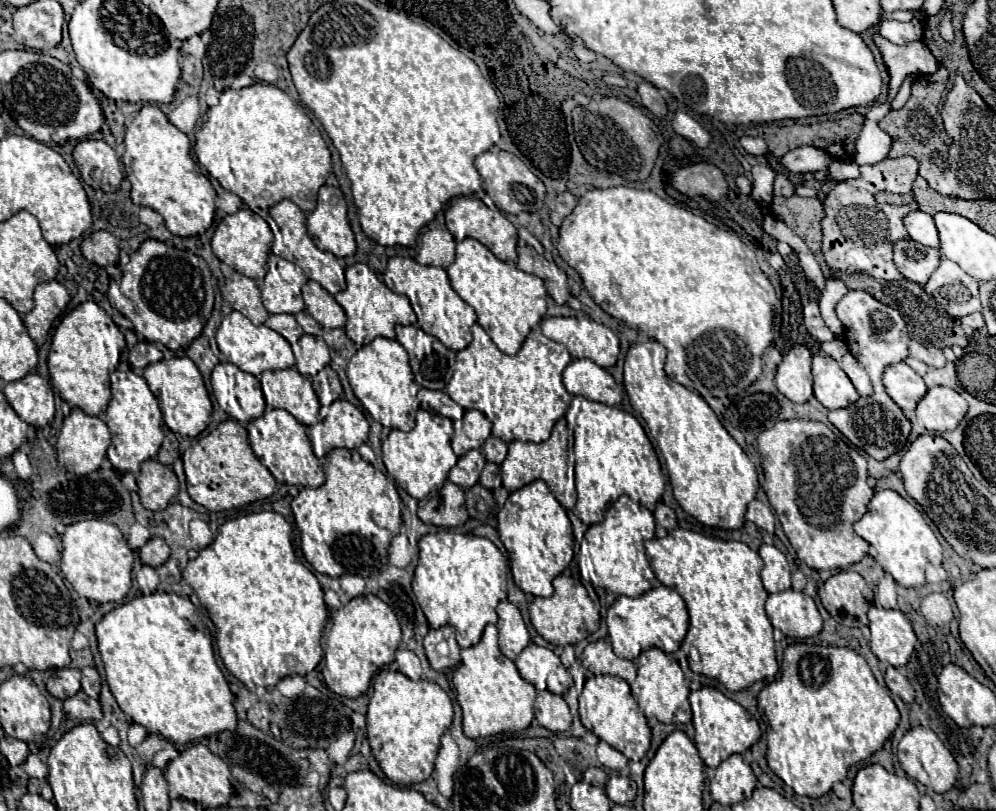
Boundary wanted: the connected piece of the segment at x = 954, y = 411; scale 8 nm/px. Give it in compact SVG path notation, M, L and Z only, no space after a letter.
M934 386L916 406L916 420L928 432L946 432L956 428L968 410L966 400L952 388Z

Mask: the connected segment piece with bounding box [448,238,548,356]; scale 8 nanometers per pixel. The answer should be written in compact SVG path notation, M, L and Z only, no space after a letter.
M466 238L456 244L456 260L448 268L448 278L456 294L476 310L478 324L508 356L514 356L520 350L532 326L536 326L546 314L548 292L544 282L534 274L522 272L516 266L498 260L474 238Z

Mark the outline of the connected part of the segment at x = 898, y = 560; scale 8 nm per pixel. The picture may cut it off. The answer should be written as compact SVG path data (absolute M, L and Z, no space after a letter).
M878 490L868 502L866 514L854 522L854 532L860 534L868 544L872 544L878 552L876 560L882 564L884 572L892 574L892 578L906 588L922 586L926 582L924 570L926 564L942 562L942 546L936 534L926 524L922 512L912 506L906 498L902 498L896 490Z

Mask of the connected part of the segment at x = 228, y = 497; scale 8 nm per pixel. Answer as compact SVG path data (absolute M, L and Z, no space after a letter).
M236 420L220 422L212 432L200 436L187 449L183 467L190 498L214 512L240 508L250 502L264 500L276 490L274 476L264 464L260 464L248 442L246 428Z

